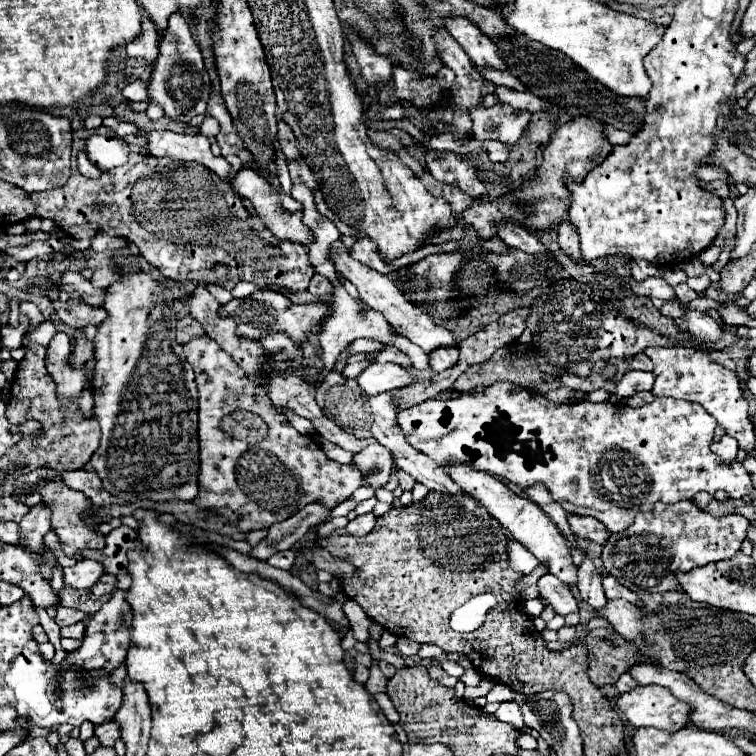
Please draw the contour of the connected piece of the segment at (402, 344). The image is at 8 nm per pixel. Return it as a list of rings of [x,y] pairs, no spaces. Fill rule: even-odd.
[[[336,280],[334,284],[334,290],[332,290],[332,308],[330,308],[330,314],[320,322],[318,330],[316,330],[316,338],[322,346],[322,360],[324,360],[324,370],[320,372],[322,376],[326,376],[334,364],[336,364],[336,358],[340,356],[340,352],[356,338],[368,338],[368,340],[376,340],[376,342],[384,342],[384,344],[390,344],[390,346],[396,346],[398,350],[402,350],[410,360],[412,360],[412,366],[416,370],[428,370],[430,364],[428,364],[428,354],[424,354],[418,346],[414,346],[408,338],[404,338],[402,334],[398,332],[392,332],[390,330],[392,326],[382,318],[380,312],[364,306],[360,300],[354,300],[346,288],[342,286],[340,280]]]

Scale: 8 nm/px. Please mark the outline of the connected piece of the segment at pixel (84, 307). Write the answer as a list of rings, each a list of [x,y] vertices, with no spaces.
[[[78,300],[70,302],[54,302],[54,310],[58,312],[58,318],[72,326],[72,328],[84,328],[84,326],[98,326],[106,320],[104,308],[94,308],[88,304],[80,304]]]

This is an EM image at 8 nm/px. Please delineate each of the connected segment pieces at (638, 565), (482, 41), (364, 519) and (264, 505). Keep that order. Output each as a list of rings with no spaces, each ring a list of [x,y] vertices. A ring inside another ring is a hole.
[[[680,500],[674,504],[656,502],[652,512],[636,514],[626,530],[608,536],[602,550],[602,564],[610,576],[618,578],[622,586],[638,596],[678,590],[676,572],[688,572],[708,562],[732,558],[740,550],[748,526],[748,518],[740,514],[716,518],[700,510],[694,500]]]
[[[446,18],[446,30],[456,38],[456,42],[464,48],[468,58],[478,68],[494,68],[500,72],[508,72],[508,66],[500,56],[496,42],[492,42],[492,38],[482,34],[466,18]]]
[[[368,512],[368,514],[364,514],[364,516],[358,516],[358,518],[350,520],[344,530],[346,530],[346,534],[350,534],[350,536],[362,538],[362,536],[366,536],[366,534],[374,528],[374,522],[376,522],[376,516],[374,516],[372,512]]]
[[[200,336],[192,338],[190,342],[184,344],[184,356],[188,364],[196,372],[196,384],[198,384],[198,438],[200,438],[200,494],[194,498],[194,504],[206,512],[214,512],[218,516],[224,516],[232,526],[240,528],[244,534],[254,532],[254,530],[266,530],[274,522],[282,522],[302,510],[304,506],[318,502],[326,508],[338,506],[344,498],[352,496],[356,488],[360,488],[362,474],[356,466],[350,464],[338,464],[330,460],[324,450],[314,442],[312,436],[304,436],[296,432],[288,420],[276,412],[272,406],[266,390],[258,386],[256,382],[250,382],[246,372],[226,354],[212,338]],[[244,408],[254,414],[258,414],[270,428],[268,436],[260,444],[246,444],[238,442],[234,438],[228,438],[224,432],[220,432],[220,420],[222,416]]]

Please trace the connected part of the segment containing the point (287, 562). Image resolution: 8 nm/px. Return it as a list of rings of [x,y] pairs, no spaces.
[[[292,549],[278,552],[271,556],[267,562],[276,568],[290,570],[295,562],[295,552]]]

